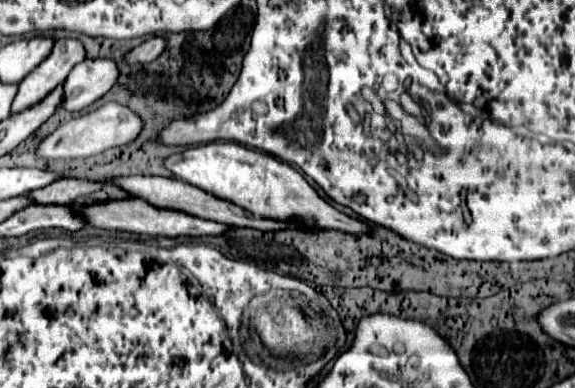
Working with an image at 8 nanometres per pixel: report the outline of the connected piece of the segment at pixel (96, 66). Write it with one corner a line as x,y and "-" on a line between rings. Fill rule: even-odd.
85,59
75,65
63,83
61,109
73,113
95,103
113,87
117,71
109,59

